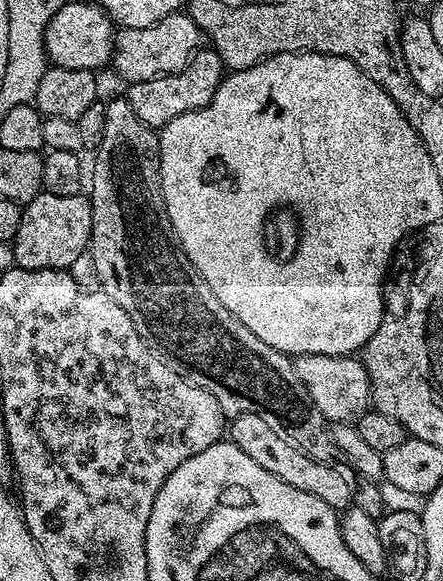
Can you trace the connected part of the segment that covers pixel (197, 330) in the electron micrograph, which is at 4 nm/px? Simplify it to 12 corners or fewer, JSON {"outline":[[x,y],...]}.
{"outline":[[106,103],[88,183],[97,286],[223,416],[344,456],[291,356],[179,247],[158,135]]}

